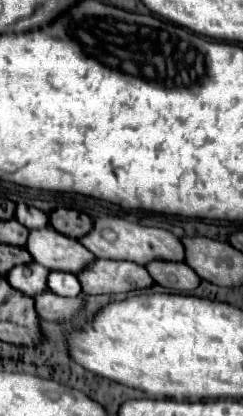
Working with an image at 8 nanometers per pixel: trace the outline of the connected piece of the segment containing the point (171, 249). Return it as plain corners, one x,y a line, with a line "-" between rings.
98,217
94,221
94,229
80,239
80,243
92,251
98,259
120,259
120,261
134,261
138,265
150,263
148,259
166,259
166,261
176,261
182,263
186,253
182,241
172,235
166,229
156,229
156,227
144,227
130,223
120,217

